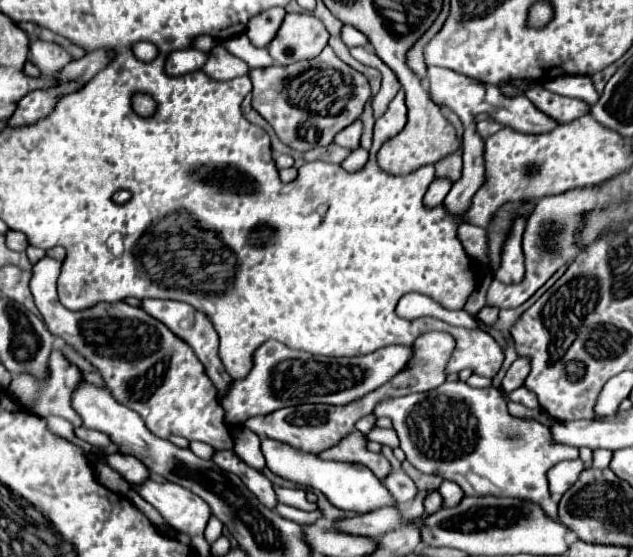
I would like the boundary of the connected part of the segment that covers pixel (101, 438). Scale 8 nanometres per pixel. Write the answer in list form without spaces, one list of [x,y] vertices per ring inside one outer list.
[[[83,426],[75,430],[75,435],[81,440],[86,441],[93,446],[99,446],[99,448],[103,448],[103,446],[108,446],[111,444],[111,440],[109,440],[109,436],[107,436],[107,434],[88,429]]]

